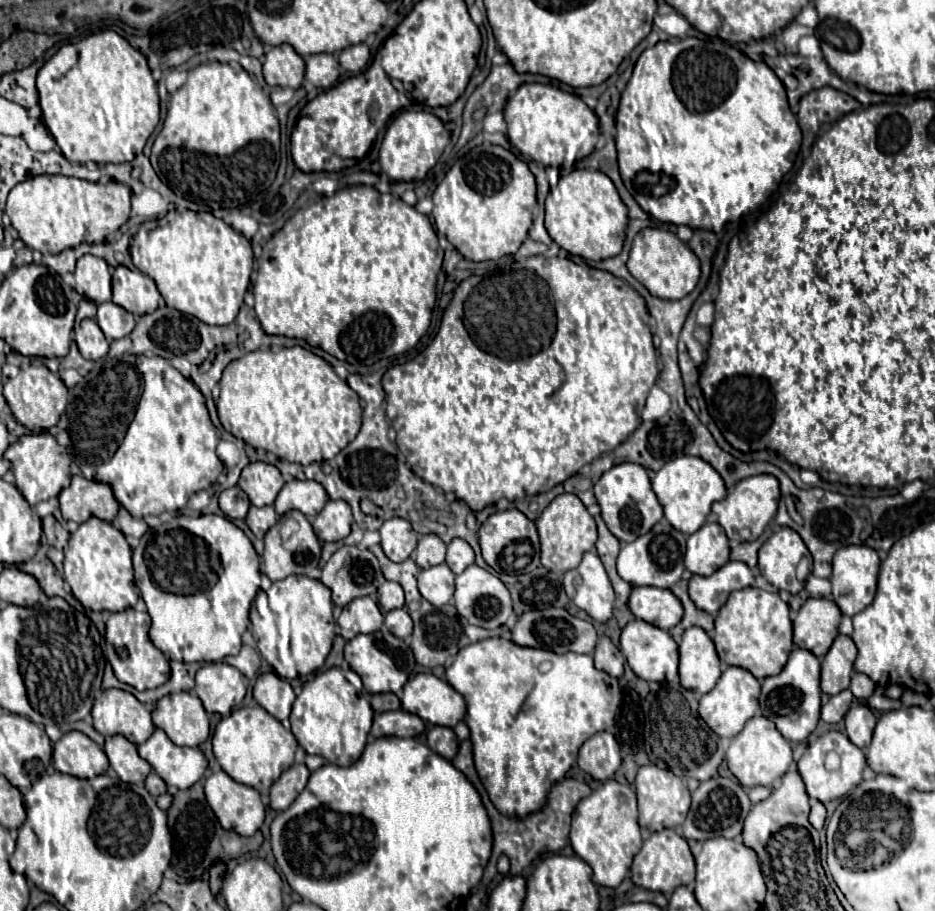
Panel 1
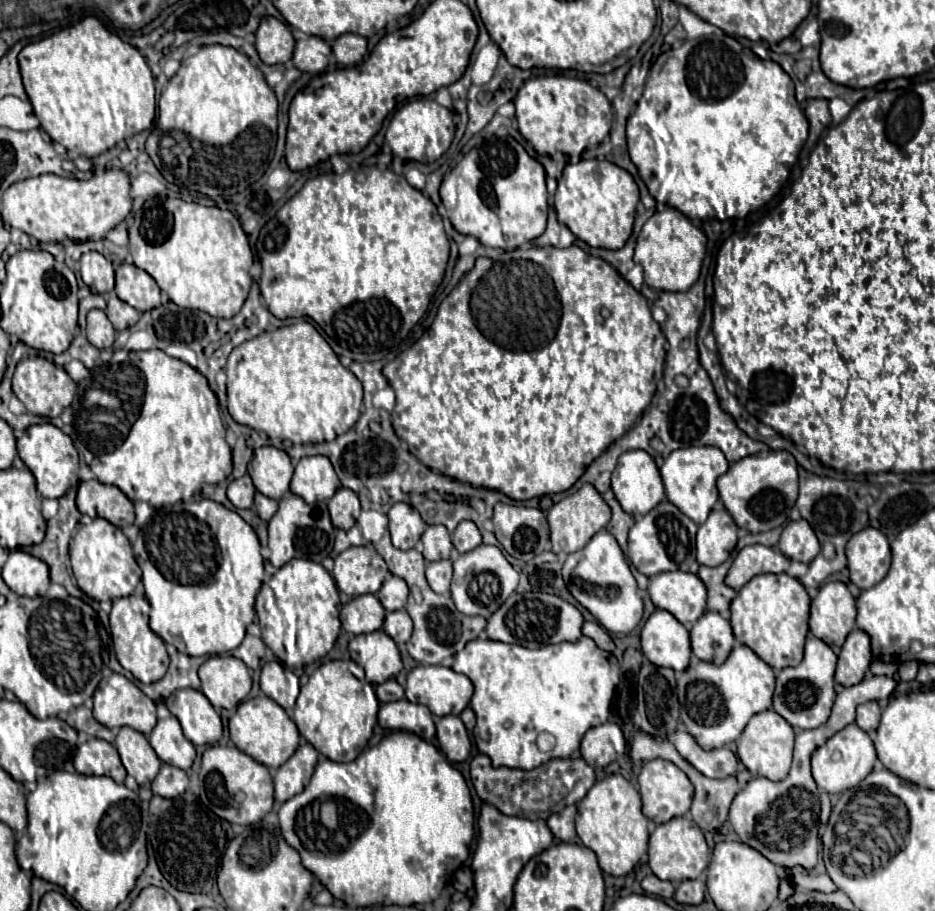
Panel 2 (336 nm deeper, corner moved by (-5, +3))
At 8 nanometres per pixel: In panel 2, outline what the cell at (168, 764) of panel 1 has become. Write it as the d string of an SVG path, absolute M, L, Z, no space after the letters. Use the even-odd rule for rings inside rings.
M174 717L158 721L148 741L162 763L174 765L182 771L188 771L196 759L194 745L186 741L182 727L178 725L178 721L174 721Z

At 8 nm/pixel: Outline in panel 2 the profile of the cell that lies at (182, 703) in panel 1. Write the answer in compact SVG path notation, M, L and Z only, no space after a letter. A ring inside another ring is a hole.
M180 689L166 699L166 707L180 721L186 739L190 739L194 745L216 745L220 741L220 715L200 691Z

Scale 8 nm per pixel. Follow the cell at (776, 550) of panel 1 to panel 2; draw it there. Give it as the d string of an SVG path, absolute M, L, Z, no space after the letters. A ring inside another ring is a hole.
M798 519L798 521L790 521L778 541L778 549L792 561L800 561L800 563L810 563L818 551L818 539L814 535L814 531L810 529L808 521Z

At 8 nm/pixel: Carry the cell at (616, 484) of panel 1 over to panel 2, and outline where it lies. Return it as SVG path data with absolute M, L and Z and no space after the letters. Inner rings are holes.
M626 451L612 473L612 491L622 509L642 517L664 499L664 485L654 459L646 451Z

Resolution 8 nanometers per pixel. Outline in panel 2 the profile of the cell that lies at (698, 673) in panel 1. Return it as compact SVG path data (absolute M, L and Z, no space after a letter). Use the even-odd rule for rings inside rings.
M706 611L690 629L690 641L692 641L692 653L698 659L722 665L722 661L726 661L726 657L732 651L734 635L726 619L722 619L714 611Z

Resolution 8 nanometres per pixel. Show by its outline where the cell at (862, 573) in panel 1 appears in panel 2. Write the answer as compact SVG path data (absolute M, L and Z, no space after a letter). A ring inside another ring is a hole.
M874 527L858 531L846 543L850 581L858 589L870 589L888 573L890 545L888 539Z

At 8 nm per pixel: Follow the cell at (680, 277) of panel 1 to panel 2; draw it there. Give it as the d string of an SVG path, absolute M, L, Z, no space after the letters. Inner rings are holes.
M676 209L656 211L642 227L636 243L634 263L644 267L646 285L658 291L686 291L698 281L706 253L706 235Z

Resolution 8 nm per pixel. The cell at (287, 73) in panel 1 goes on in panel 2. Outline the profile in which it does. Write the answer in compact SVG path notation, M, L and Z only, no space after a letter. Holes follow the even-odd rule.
M264 17L256 31L256 49L266 65L284 65L292 59L296 39L290 27L274 17Z

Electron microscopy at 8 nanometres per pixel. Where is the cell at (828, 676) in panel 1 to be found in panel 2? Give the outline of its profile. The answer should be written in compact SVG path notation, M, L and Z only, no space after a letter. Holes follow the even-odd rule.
M854 629L838 653L836 683L844 687L858 685L864 679L870 661L870 637L866 637L860 629Z

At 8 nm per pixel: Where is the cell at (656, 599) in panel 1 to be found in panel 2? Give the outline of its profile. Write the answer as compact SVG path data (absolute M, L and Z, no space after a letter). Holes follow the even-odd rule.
M658 573L650 577L648 593L658 609L672 613L686 627L692 627L706 607L704 585L694 573Z

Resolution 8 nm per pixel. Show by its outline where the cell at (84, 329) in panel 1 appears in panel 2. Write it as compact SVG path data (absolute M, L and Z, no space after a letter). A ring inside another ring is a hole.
M92 309L88 313L88 341L96 347L96 349L108 349L112 347L114 339L116 339L116 329L112 327L112 323L108 321L106 313L100 309Z

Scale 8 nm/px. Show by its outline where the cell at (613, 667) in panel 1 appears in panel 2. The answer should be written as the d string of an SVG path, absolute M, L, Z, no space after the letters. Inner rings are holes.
M586 621L584 627L582 627L582 633L584 633L586 637L590 637L600 649L604 649L604 651L608 651L608 653L614 651L614 641L610 639L608 631L606 631L600 623L596 623L596 621Z

